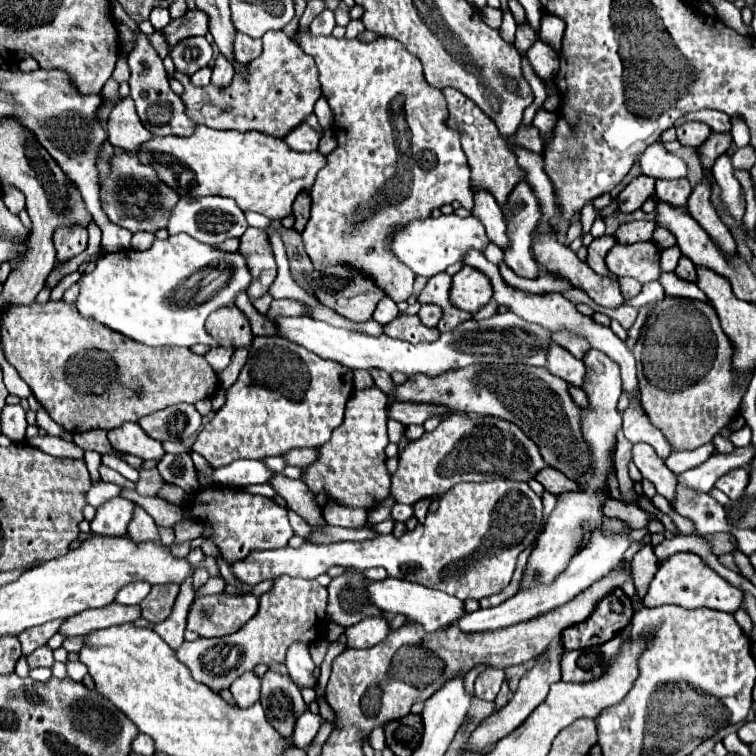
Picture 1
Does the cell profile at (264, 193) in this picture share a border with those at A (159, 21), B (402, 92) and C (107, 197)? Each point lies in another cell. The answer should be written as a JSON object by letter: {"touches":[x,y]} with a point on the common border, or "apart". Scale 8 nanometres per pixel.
{"A":"apart","B":{"touches":[316,174]},"C":{"touches":[157,175]}}

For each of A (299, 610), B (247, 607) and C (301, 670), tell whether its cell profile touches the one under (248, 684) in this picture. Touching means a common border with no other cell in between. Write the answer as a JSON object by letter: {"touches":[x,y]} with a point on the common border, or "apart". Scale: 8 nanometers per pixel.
{"A":{"touches":[239,676]},"B":"apart","C":"apart"}

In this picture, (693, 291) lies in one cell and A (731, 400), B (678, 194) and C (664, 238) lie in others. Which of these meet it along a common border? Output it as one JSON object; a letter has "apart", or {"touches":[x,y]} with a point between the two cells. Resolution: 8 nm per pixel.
{"A":{"touches":[688,298]},"B":"apart","C":"apart"}

